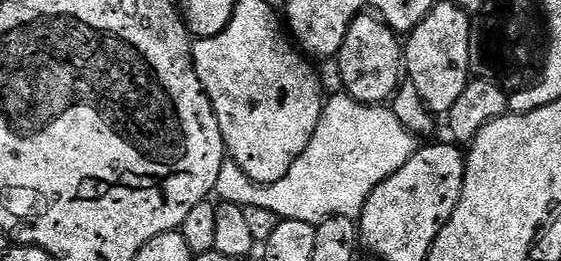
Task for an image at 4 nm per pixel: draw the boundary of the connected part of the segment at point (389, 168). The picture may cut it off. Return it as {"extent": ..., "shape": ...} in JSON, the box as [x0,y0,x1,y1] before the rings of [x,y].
{"extent":[214,91,418,225],"shape":[[[343,91],[329,96],[324,103],[324,110],[318,119],[318,127],[302,155],[294,159],[290,171],[282,179],[278,179],[269,185],[260,185],[257,181],[251,181],[238,167],[238,163],[231,159],[225,159],[222,163],[222,171],[218,171],[218,183],[214,190],[215,196],[220,201],[229,201],[235,205],[266,208],[272,211],[279,219],[289,221],[298,219],[308,224],[316,225],[328,217],[359,218],[364,209],[366,199],[398,167],[402,167],[416,154],[418,148],[417,138],[410,130],[398,121],[392,108],[387,104],[363,105]]]}

